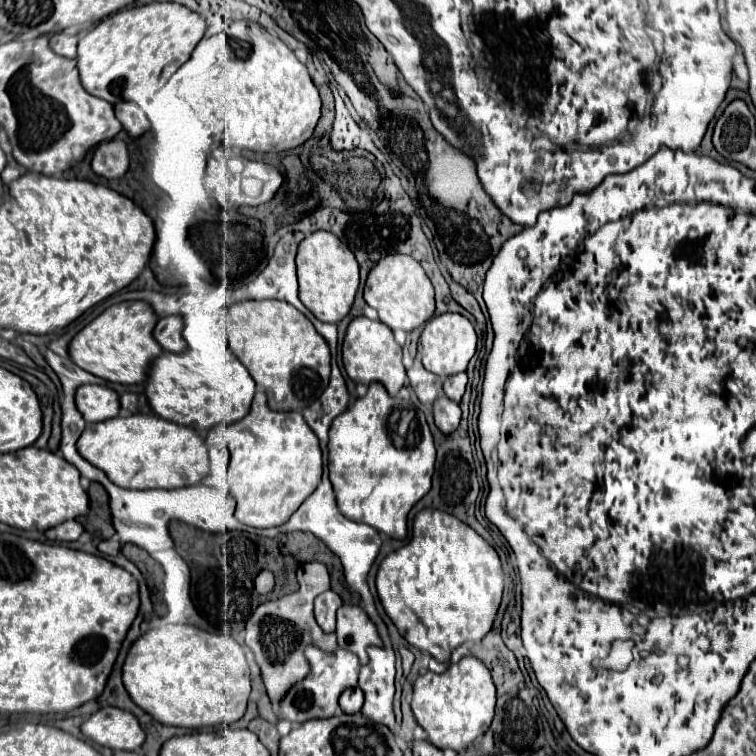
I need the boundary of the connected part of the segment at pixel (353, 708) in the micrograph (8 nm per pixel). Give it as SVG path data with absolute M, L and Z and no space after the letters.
M355 686L355 688L345 690L345 692L341 694L341 698L339 698L339 704L341 704L343 712L347 712L347 714L357 714L357 712L361 710L361 706L363 706L361 688Z

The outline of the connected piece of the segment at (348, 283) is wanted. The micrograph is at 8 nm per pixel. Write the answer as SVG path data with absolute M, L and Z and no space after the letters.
M313 232L299 244L297 276L299 298L317 320L337 324L349 314L359 288L359 266L349 246L345 246L333 232Z

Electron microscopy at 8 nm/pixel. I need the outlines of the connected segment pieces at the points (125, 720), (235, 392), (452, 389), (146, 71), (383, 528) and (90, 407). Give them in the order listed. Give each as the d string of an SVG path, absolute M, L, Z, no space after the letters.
M113 706L97 710L83 722L81 730L87 738L111 750L139 750L145 742L145 732L137 718Z
M231 350L203 354L165 352L149 370L145 394L161 418L205 432L217 424L233 424L249 414L255 380Z
M461 372L461 374L453 374L449 376L445 382L443 382L443 392L447 398L459 402L465 394L465 388L467 388L467 374Z
M153 2L119 10L79 40L81 84L89 94L111 104L133 100L145 106L145 102L191 58L205 28L205 20L197 12L173 2Z
M373 382L363 398L359 398L353 406L349 406L333 420L329 430L327 466L339 510L349 520L369 524L391 538L403 540L407 536L407 514L431 490L431 478L435 472L435 444L425 414L411 402L389 396L385 386Z
M85 384L77 390L77 408L87 422L103 422L121 412L119 394L107 386Z

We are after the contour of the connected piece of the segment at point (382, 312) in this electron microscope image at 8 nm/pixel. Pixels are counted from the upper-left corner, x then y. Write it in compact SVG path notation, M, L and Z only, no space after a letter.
M405 254L385 256L381 262L377 262L377 266L367 276L363 296L365 302L379 312L379 320L391 330L401 328L405 332L411 332L423 326L435 312L435 292L431 280L427 278L423 266Z

